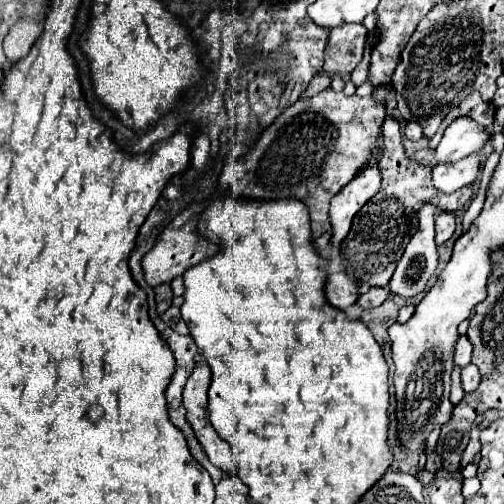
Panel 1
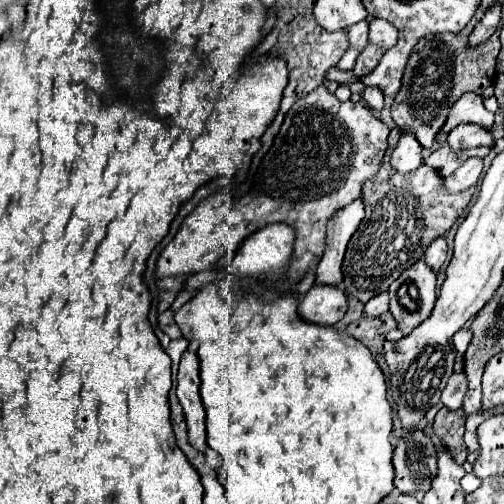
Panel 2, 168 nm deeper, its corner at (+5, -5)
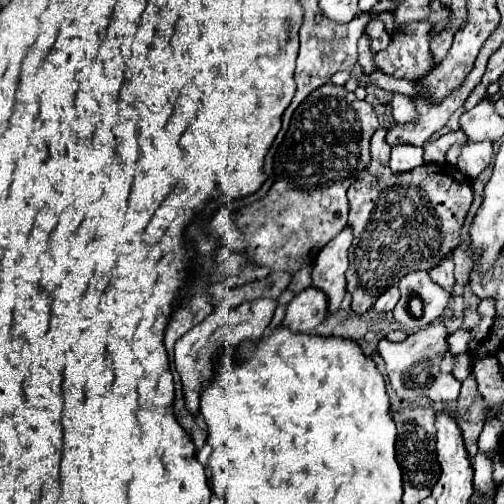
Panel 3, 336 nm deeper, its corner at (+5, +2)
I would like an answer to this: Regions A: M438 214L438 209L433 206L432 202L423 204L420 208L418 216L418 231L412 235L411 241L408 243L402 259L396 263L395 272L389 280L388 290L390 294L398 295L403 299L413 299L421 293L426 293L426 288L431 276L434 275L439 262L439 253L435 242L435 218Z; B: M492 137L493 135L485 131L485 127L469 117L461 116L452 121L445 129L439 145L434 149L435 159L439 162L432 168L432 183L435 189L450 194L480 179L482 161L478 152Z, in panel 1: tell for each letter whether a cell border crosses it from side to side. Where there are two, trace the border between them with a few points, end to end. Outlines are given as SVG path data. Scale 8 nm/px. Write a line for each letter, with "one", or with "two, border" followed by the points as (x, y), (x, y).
A: one
B: two, border (478, 153), (467, 154), (452, 162), (439, 162)

